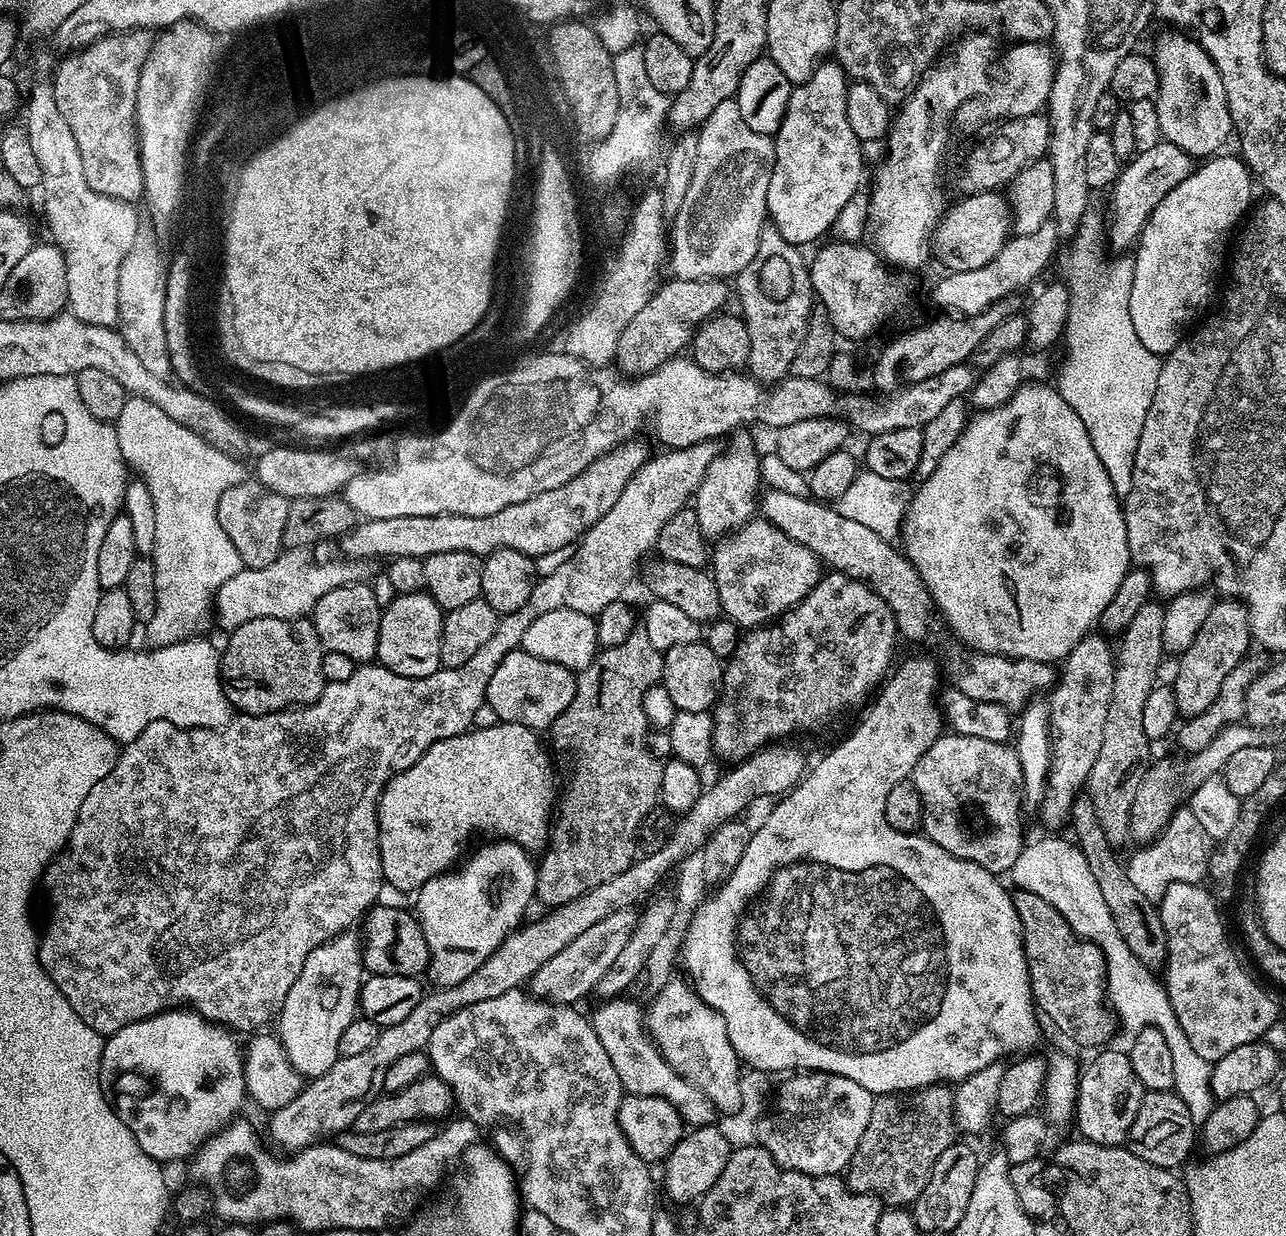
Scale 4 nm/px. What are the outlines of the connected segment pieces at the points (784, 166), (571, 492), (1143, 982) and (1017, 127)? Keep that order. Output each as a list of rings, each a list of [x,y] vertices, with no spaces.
[[[828,58],[817,66],[814,74],[806,78],[806,82],[793,87],[790,102],[786,102],[786,114],[774,137],[776,157],[774,170],[770,174],[770,190],[766,190],[766,206],[770,224],[777,228],[788,243],[797,246],[812,243],[815,245],[819,236],[824,236],[827,232],[829,235],[833,231],[838,214],[842,214],[842,206],[846,206],[846,202],[850,202],[850,198],[854,198],[861,191],[865,149],[846,118],[849,83],[844,67],[837,64],[835,59]]]
[[[640,442],[620,444],[609,450],[606,455],[599,456],[582,474],[575,476],[566,486],[558,486],[558,490],[546,490],[526,502],[518,502],[514,506],[506,506],[506,510],[498,510],[498,514],[485,516],[451,516],[450,514],[436,514],[434,516],[403,516],[402,518],[382,518],[381,520],[365,519],[357,523],[351,532],[339,537],[338,545],[349,560],[363,560],[373,562],[379,556],[383,558],[418,558],[423,560],[430,554],[450,554],[450,550],[466,550],[470,554],[481,558],[489,556],[498,550],[518,550],[522,554],[533,558],[548,556],[551,552],[560,552],[567,544],[575,545],[580,537],[588,531],[622,494],[626,482],[638,474],[638,470],[650,459],[650,451]]]
[[[1044,834],[1041,840],[1025,843],[1018,854],[1010,873],[1010,879],[1019,890],[1030,890],[1030,894],[1038,894],[1045,902],[1050,902],[1066,922],[1070,922],[1070,930],[1084,940],[1094,942],[1098,950],[1102,950],[1106,962],[1106,982],[1108,983],[1108,1002],[1116,1014],[1119,1027],[1135,1034],[1146,1027],[1154,1027],[1166,1038],[1166,1046],[1170,1046],[1170,1054],[1174,1058],[1174,1091],[1176,1095],[1188,1101],[1188,1109],[1193,1117],[1203,1118],[1213,1108],[1213,1101],[1194,1100],[1192,1097],[1192,1076],[1207,1078],[1212,1072],[1212,1064],[1202,1058],[1194,1046],[1186,1039],[1186,1034],[1178,1026],[1178,1018],[1174,1014],[1174,1006],[1170,1006],[1168,991],[1165,990],[1161,977],[1153,969],[1143,965],[1134,956],[1121,931],[1114,924],[1114,917],[1102,898],[1097,880],[1090,871],[1089,863],[1082,854],[1078,844],[1071,839],[1063,840],[1060,834]]]
[[[1044,114],[1023,116],[1003,121],[997,132],[992,132],[981,144],[972,148],[972,153],[964,160],[964,169],[960,172],[960,188],[964,196],[973,196],[979,192],[994,192],[1011,184],[1026,166],[1045,159],[1048,154],[1048,139],[1052,127]]]

